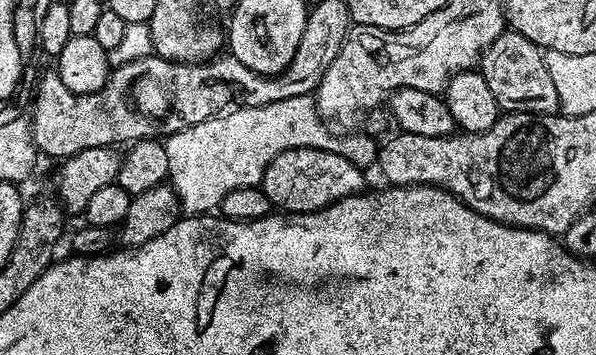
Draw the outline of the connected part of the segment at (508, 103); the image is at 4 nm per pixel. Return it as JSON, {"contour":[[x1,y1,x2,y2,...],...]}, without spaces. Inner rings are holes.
{"contour":[[506,29,481,53,479,73,491,92,495,95,498,107,502,111,515,114,556,114,559,110,559,92,555,92,555,83,551,81,551,72,547,72,546,51,519,36,519,32]]}

